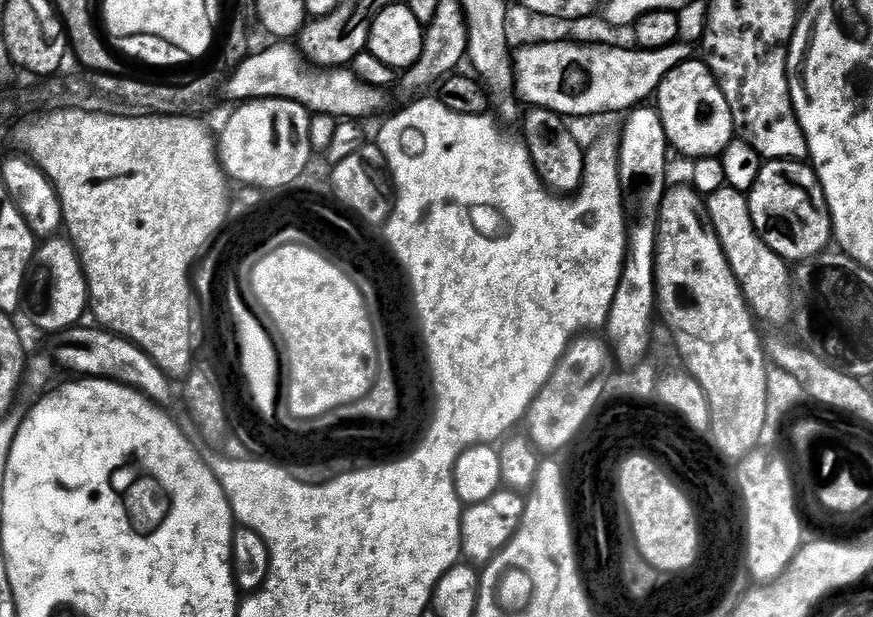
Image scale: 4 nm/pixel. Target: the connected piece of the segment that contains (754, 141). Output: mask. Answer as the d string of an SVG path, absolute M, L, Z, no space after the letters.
M707 64L714 74L722 94L726 94L726 102L730 106L732 126L735 135L746 141L765 161L769 160L794 160L807 161L808 143L804 137L804 131L800 125L800 119L796 117L796 111L792 105L792 95L788 93L788 64Z

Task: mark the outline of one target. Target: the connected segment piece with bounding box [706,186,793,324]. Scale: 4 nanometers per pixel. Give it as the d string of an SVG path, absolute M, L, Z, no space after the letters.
M727 186L714 190L714 194L706 197L706 220L711 231L716 233L730 270L736 276L753 313L761 321L774 320L778 324L787 321L793 315L793 310L780 308L780 294L774 294L772 272L789 272L790 264L783 256L770 250L770 246L766 246L763 235L754 226L747 195Z

